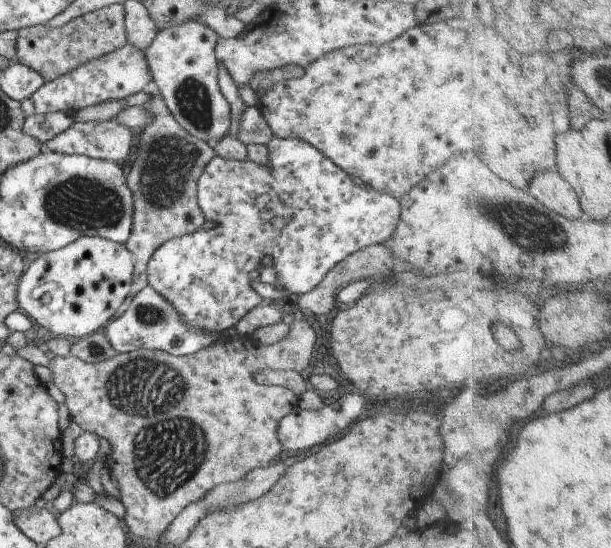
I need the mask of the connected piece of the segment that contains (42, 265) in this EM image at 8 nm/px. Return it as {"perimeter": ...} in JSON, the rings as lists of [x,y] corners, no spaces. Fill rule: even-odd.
{"perimeter":[[[81,236],[26,262],[16,289],[18,311],[53,335],[70,339],[89,335],[102,330],[127,297],[133,270],[132,255],[119,242]]]}

